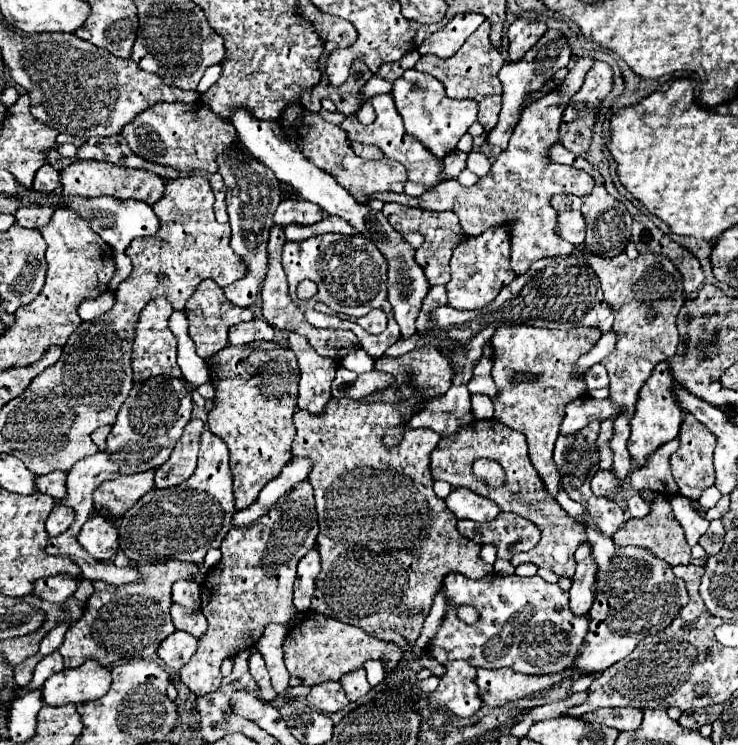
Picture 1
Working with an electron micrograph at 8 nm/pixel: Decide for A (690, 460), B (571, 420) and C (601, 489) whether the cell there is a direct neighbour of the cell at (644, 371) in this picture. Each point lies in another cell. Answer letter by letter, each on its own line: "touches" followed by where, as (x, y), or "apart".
A: apart
B: touches (617, 405)
C: touches (615, 476)

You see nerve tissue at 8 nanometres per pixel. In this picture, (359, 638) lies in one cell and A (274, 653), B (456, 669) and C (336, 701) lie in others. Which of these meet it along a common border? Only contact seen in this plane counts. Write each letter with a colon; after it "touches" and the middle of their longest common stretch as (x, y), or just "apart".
A: touches (282, 655)
B: apart
C: touches (325, 681)

